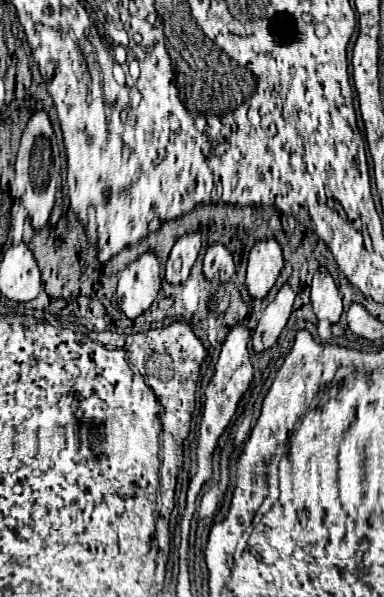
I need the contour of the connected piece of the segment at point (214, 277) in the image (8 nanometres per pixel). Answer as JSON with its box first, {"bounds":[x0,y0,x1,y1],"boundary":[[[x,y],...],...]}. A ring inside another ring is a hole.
{"bounds":[203,244,235,282],"boundary":[[[215,244],[203,258],[203,274],[211,282],[227,282],[235,274],[235,262],[231,252],[223,244]]]}

